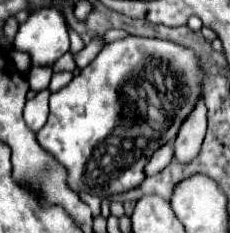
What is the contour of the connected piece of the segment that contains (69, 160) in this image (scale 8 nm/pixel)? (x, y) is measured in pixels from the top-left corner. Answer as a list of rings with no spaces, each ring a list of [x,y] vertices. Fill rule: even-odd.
[[[124,37],[104,45],[94,61],[82,69],[66,87],[50,95],[50,117],[48,123],[36,133],[38,143],[50,151],[66,169],[68,181],[76,193],[88,191],[98,197],[110,197],[138,187],[144,181],[142,167],[150,161],[156,147],[172,143],[192,113],[196,101],[204,91],[204,69],[198,55],[178,43],[166,39],[146,37]],[[146,91],[154,91],[154,115],[148,115]]]

